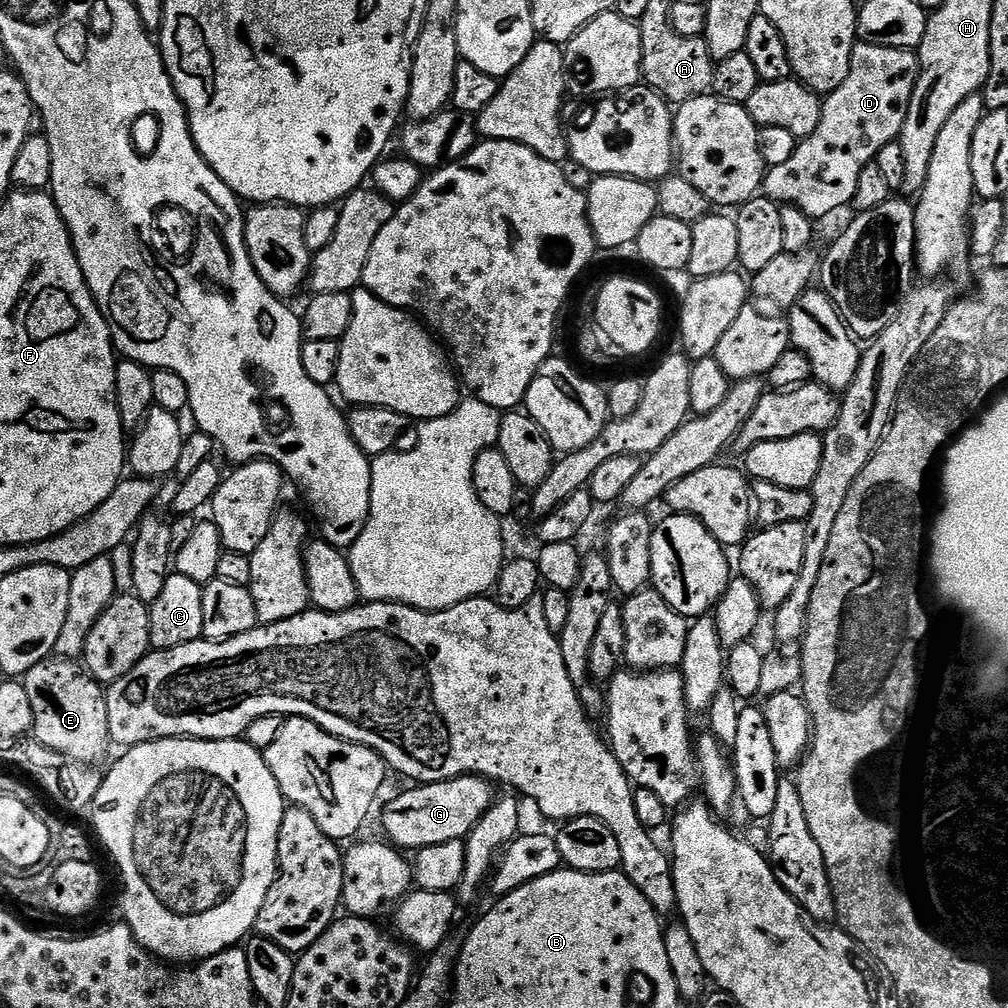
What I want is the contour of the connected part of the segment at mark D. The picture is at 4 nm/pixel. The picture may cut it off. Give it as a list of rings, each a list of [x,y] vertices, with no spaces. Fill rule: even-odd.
[[[857,42],[852,51],[850,74],[846,82],[842,82],[838,90],[823,97],[818,130],[797,143],[794,154],[783,166],[767,169],[762,185],[763,195],[781,206],[802,210],[802,214],[813,218],[828,216],[839,208],[847,209],[858,189],[859,175],[863,168],[875,161],[882,146],[899,141],[919,73],[920,57],[913,49],[887,48]]]

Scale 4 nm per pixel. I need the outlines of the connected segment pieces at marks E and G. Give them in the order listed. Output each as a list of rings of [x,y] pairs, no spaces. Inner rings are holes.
[[[49,658],[22,677],[30,706],[34,710],[32,732],[37,744],[64,756],[65,761],[99,765],[110,749],[108,701],[105,689],[77,661]]]
[[[459,776],[453,780],[443,780],[437,784],[422,784],[412,786],[409,792],[404,792],[401,796],[396,796],[384,808],[384,817],[380,824],[384,827],[383,835],[395,847],[401,850],[419,850],[426,846],[438,846],[438,842],[454,842],[455,840],[464,840],[470,834],[470,830],[490,810],[494,803],[492,796],[493,785],[485,780],[483,776]]]

